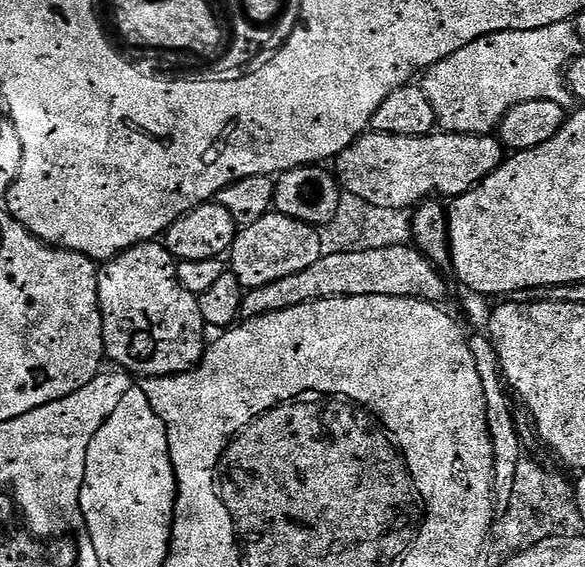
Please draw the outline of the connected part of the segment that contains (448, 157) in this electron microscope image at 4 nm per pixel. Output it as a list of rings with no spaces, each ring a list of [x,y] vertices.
[[[367,133],[361,135],[352,146],[344,149],[344,153],[338,156],[336,160],[336,178],[347,192],[358,194],[372,205],[380,206],[382,209],[408,210],[417,208],[419,205],[427,202],[431,197],[440,197],[436,195],[450,195],[449,197],[457,197],[468,193],[480,181],[484,181],[484,177],[492,174],[504,158],[504,148],[493,134],[489,135],[455,135],[453,133],[431,133],[429,135],[417,135],[416,137],[408,137],[407,135],[383,135],[381,133]]]

